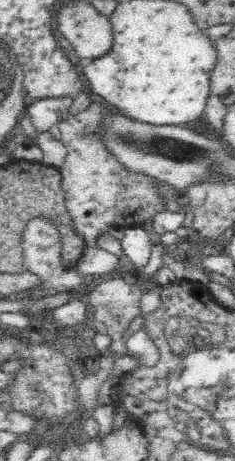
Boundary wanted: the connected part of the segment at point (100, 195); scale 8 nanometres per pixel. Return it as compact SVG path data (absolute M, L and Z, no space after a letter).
M91 104L87 110L77 115L61 119L56 127L58 138L67 147L65 162L58 168L62 174L61 189L64 198L91 198L91 200L65 200L67 211L73 219L77 235L85 239L86 246L95 245L96 236L111 228L140 224L153 218L160 211L165 211L165 199L182 201L182 191L158 184L145 175L125 170L109 154L96 136L96 130L102 124L102 104Z

